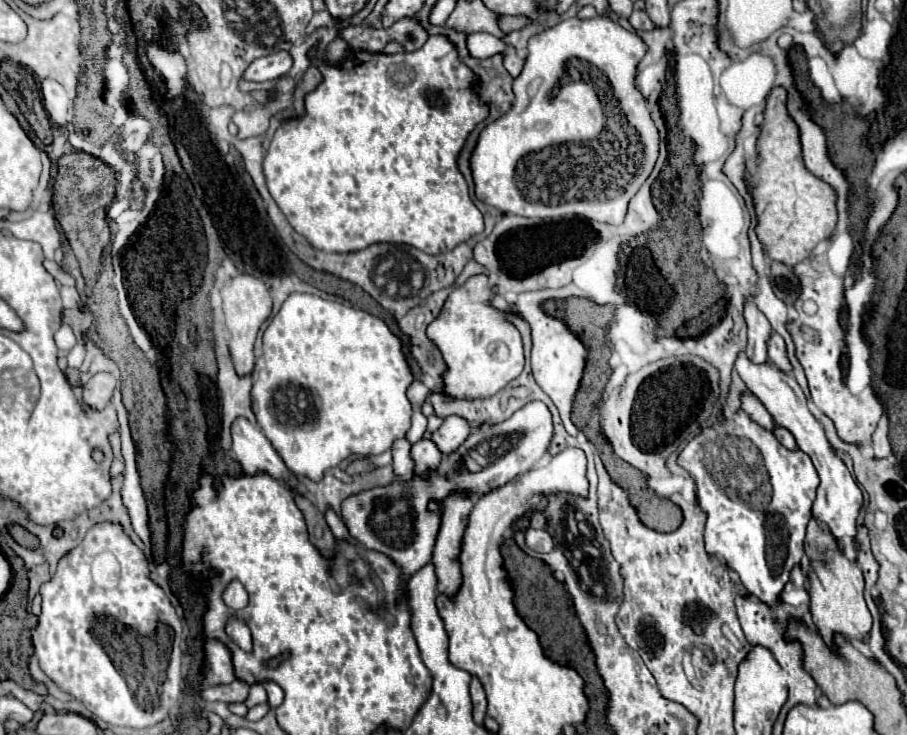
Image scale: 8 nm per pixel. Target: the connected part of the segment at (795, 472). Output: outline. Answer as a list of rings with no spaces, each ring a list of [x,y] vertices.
[[[738,409],[738,411],[732,415],[732,419],[722,419],[722,431],[724,431],[724,433],[720,435],[718,423],[714,423],[712,427],[702,429],[702,433],[696,435],[692,441],[688,441],[688,445],[680,451],[676,463],[678,463],[680,467],[684,467],[684,469],[694,477],[698,503],[700,503],[702,511],[708,515],[708,519],[706,519],[706,531],[704,531],[706,551],[708,551],[710,555],[720,555],[720,557],[726,561],[726,565],[728,565],[730,569],[734,569],[734,571],[740,575],[742,585],[744,585],[752,595],[756,595],[760,601],[764,601],[764,603],[768,603],[768,605],[774,605],[774,603],[780,599],[782,587],[784,587],[786,581],[790,579],[792,567],[798,565],[798,563],[800,563],[800,557],[804,555],[804,535],[806,535],[806,525],[808,525],[810,515],[812,515],[810,509],[812,509],[814,495],[816,495],[816,487],[818,487],[818,473],[816,473],[816,469],[814,469],[810,457],[808,457],[804,451],[800,451],[800,449],[794,449],[794,451],[786,449],[786,447],[774,437],[772,431],[766,431],[764,427],[760,427],[758,423],[754,423],[742,409]]]

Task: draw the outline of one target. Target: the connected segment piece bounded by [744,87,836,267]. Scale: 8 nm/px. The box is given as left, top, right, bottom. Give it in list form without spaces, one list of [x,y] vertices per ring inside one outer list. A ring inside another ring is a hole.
[[[772,89],[764,121],[760,125],[760,135],[756,141],[760,163],[756,163],[754,173],[746,169],[744,183],[752,195],[756,211],[756,235],[764,247],[764,253],[784,265],[796,265],[812,255],[812,249],[830,237],[836,227],[836,193],[830,185],[814,177],[802,161],[798,127],[788,117],[786,111],[786,91]]]

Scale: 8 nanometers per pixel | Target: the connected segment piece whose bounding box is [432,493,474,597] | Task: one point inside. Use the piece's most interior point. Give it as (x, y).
(456, 508)

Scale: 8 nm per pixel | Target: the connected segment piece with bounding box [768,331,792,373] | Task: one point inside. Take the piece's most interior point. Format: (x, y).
(776, 353)

